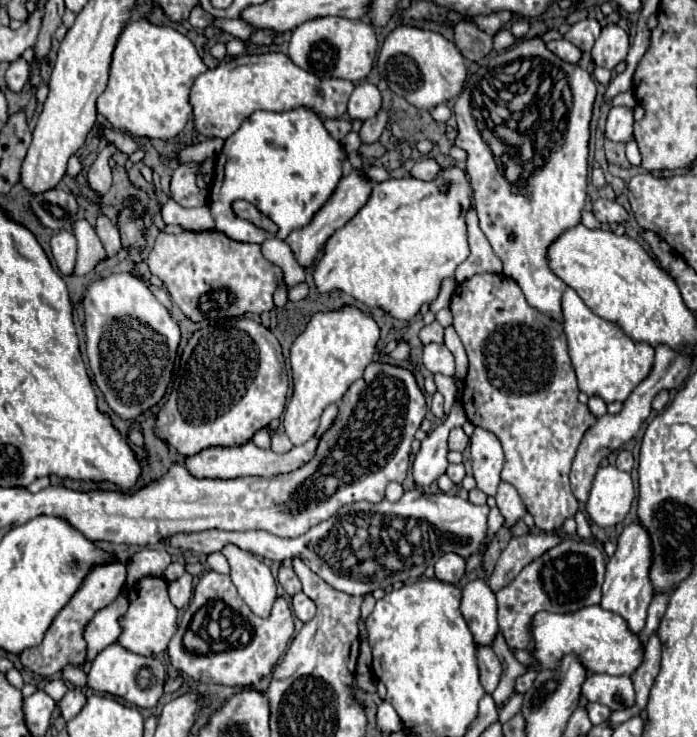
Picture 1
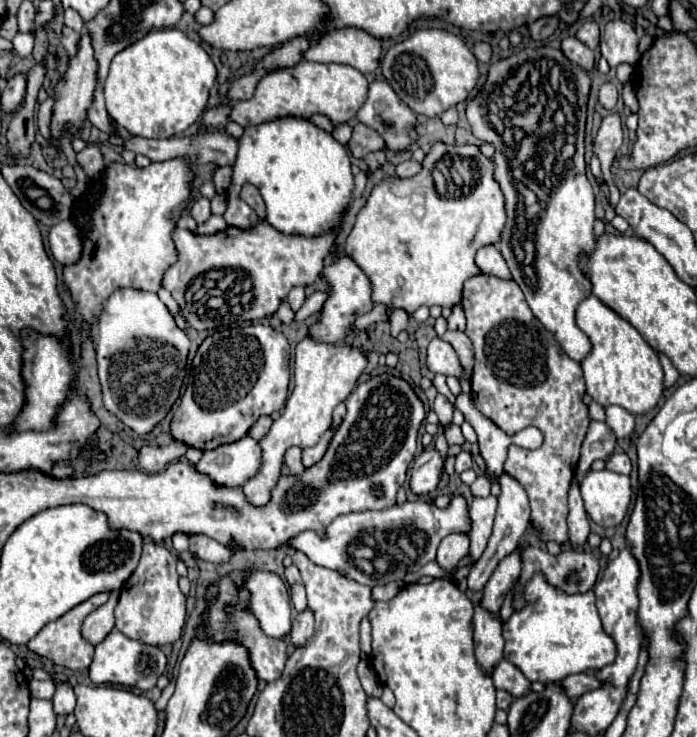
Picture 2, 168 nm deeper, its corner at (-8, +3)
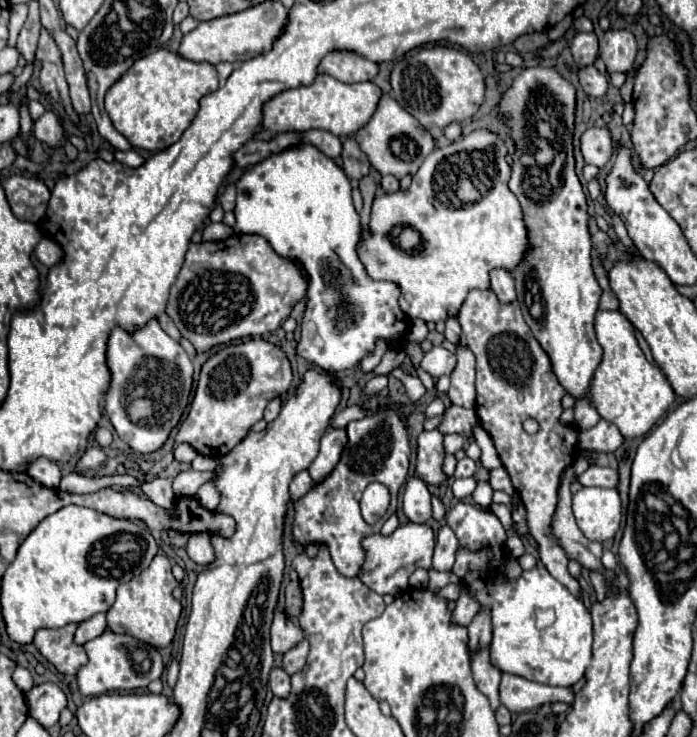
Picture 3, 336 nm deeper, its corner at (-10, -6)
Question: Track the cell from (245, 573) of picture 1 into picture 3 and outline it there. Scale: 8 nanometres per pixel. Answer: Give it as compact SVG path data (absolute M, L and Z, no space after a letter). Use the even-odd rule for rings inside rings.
M276 609L276 613L274 613L274 623L272 623L270 635L272 635L274 653L286 653L304 639L302 629L298 625L294 625L292 621L288 621L288 617L282 613L282 609Z

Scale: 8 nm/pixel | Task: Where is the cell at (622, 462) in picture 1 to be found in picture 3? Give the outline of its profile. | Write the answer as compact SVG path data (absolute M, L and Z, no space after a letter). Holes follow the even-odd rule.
M590 465L582 475L576 475L576 481L582 487L616 487L618 485L618 471L610 467Z

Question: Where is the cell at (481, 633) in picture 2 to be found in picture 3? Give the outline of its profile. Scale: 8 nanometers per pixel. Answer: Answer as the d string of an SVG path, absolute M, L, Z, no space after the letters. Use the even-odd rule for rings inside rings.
M484 649L472 657L472 675L476 687L490 699L492 709L500 707L498 699L498 685L500 685L500 671L490 663L490 651Z

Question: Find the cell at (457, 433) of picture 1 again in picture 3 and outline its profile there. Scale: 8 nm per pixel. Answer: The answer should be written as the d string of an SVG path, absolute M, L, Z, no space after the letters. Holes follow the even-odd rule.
M446 435L444 437L444 449L446 449L446 453L456 453L462 447L464 447L464 439L460 435Z

